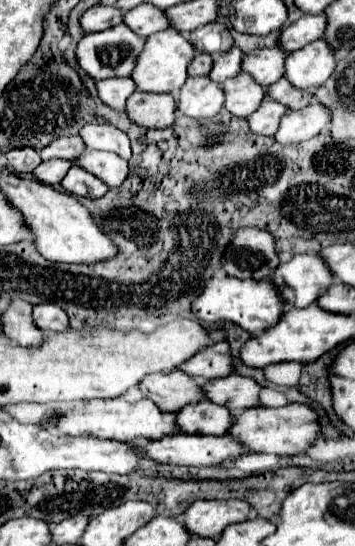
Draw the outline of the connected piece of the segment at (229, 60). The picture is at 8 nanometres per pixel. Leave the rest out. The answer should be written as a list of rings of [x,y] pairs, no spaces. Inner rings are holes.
[[[235,46],[223,54],[217,54],[213,60],[213,68],[211,68],[209,78],[217,84],[223,84],[227,78],[233,78],[235,74],[241,72],[241,58],[243,58],[243,54]]]

